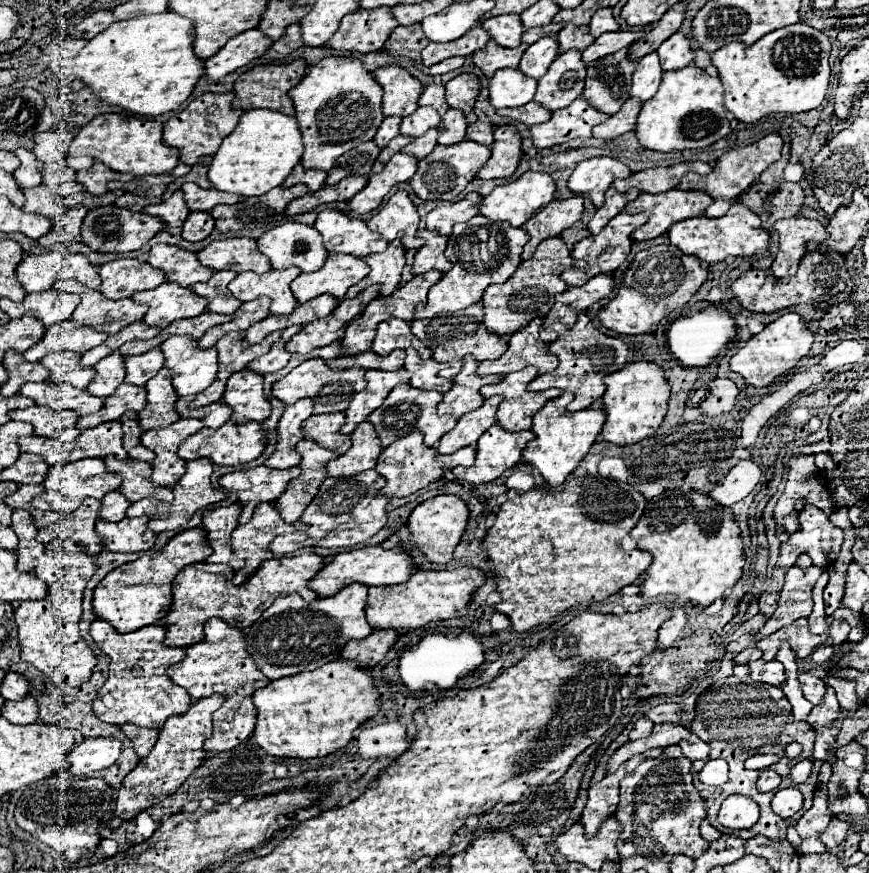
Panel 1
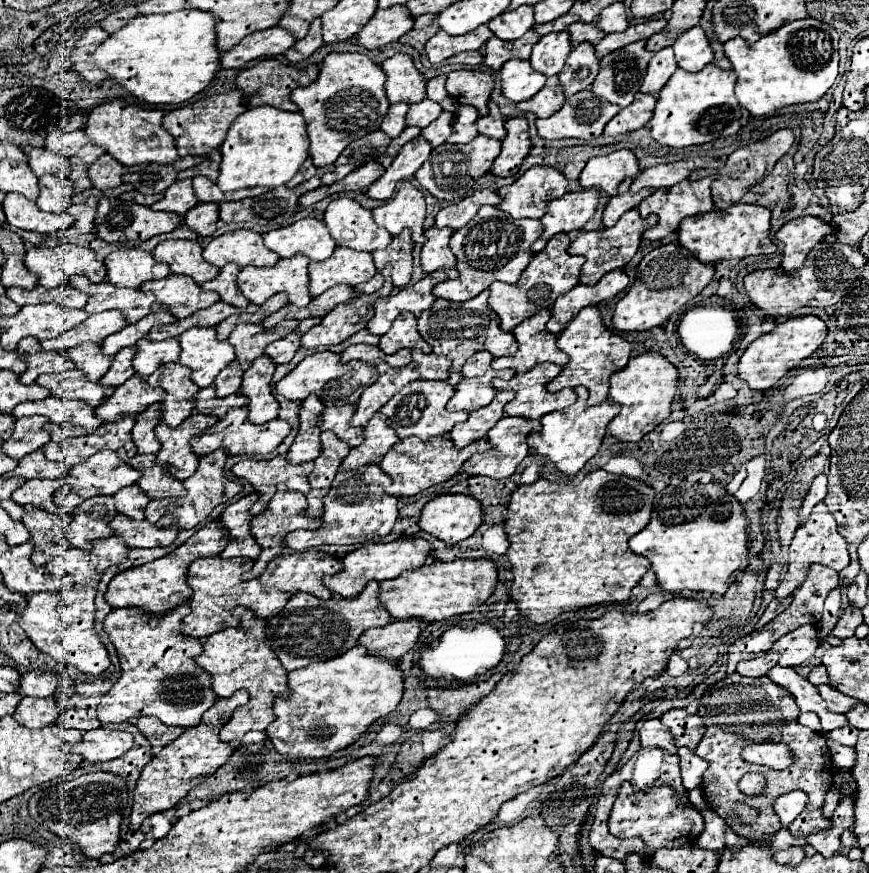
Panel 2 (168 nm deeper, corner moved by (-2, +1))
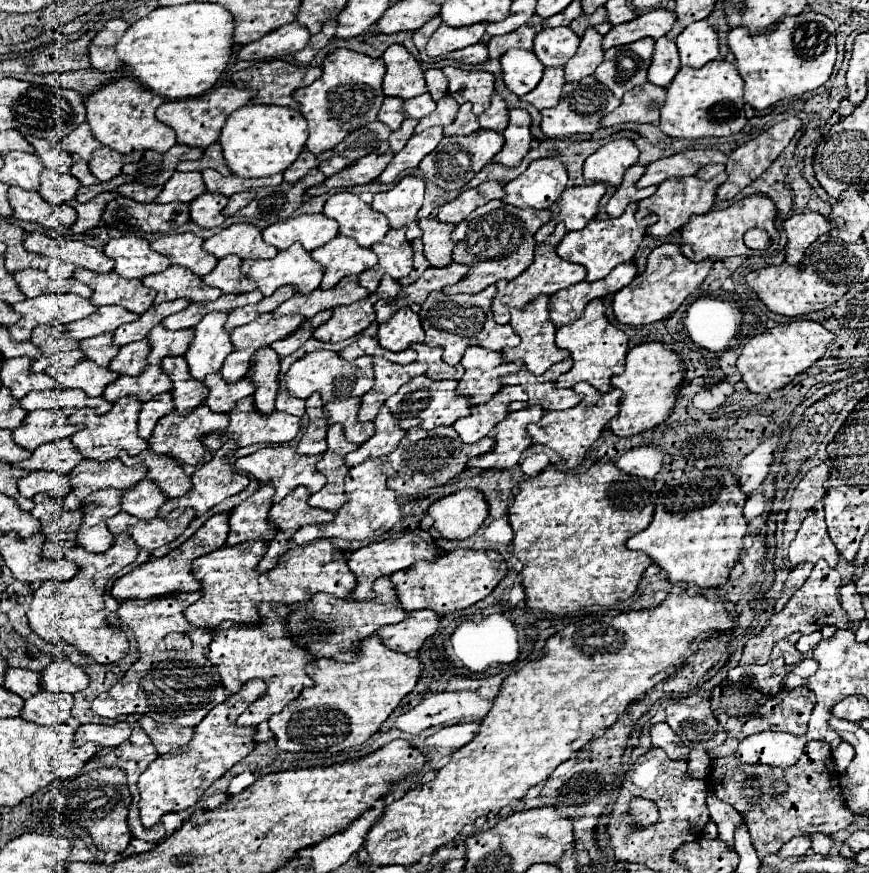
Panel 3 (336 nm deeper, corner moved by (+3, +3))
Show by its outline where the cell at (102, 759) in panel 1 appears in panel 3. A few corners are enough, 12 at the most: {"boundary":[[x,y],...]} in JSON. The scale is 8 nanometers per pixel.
{"boundary":[[126,722],[82,724],[74,742],[116,748],[130,736]]}

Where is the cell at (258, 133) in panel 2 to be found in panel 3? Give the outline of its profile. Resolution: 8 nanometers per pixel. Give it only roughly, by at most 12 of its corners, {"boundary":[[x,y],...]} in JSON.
{"boundary":[[246,104],[220,146],[230,174],[268,178],[300,156],[298,110]]}

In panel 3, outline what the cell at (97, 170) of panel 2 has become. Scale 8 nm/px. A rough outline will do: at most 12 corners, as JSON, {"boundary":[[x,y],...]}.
{"boundary":[[102,146],[94,150],[90,172],[108,182],[120,174],[122,154]]}

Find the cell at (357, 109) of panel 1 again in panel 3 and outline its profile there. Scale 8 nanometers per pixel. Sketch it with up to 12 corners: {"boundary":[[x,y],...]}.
{"boundary":[[334,50],[292,98],[314,156],[376,120],[380,58]]}

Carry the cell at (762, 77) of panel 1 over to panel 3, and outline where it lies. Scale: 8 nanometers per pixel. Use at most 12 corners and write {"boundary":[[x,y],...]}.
{"boundary":[[816,12],[728,34],[744,102],[826,84],[836,28]]}

